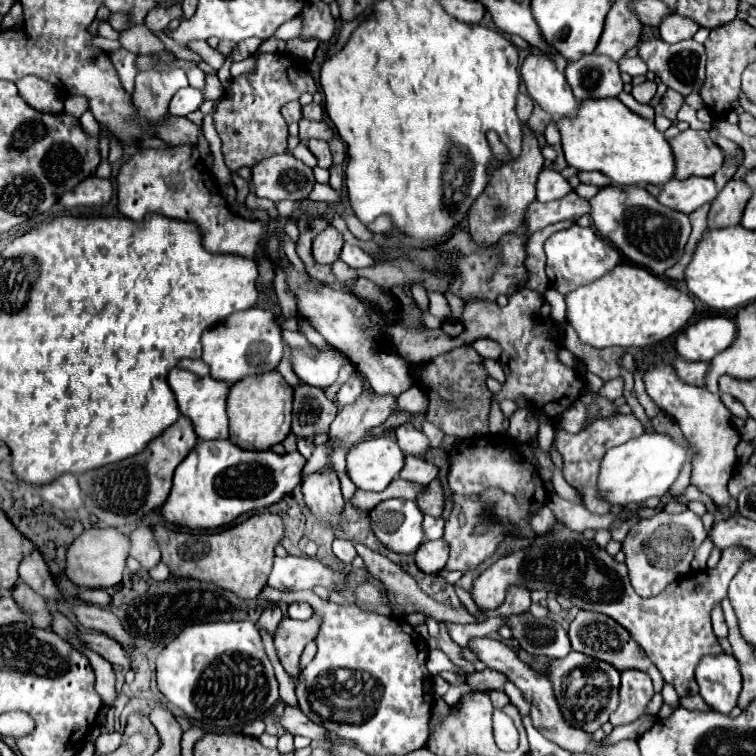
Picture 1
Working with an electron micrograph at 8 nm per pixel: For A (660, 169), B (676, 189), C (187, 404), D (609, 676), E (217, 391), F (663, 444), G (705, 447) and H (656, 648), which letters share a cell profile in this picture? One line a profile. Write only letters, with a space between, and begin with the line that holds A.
A
B
C E
D
F
G
H

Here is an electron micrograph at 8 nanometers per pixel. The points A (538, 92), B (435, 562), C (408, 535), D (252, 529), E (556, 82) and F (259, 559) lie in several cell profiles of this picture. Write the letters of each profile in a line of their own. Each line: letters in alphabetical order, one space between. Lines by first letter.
A E
B
C
D F

